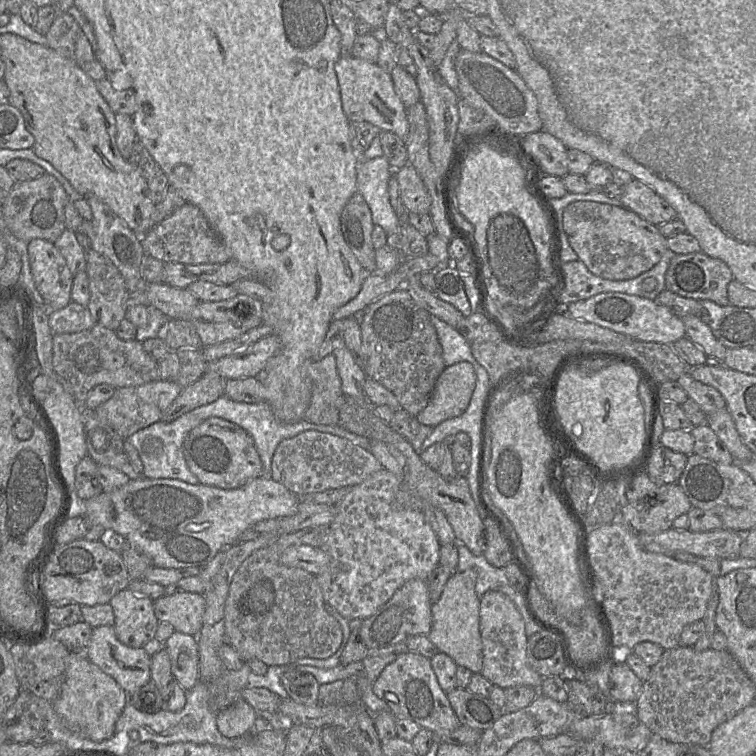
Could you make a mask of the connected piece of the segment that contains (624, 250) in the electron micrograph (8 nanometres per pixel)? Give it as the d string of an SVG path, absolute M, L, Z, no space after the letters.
M577 201L563 211L570 246L588 270L608 280L630 280L652 269L668 249L667 238L655 226L625 207Z

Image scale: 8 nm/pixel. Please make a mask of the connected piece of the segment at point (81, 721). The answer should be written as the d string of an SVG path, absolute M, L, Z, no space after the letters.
M70 651L65 681L52 705L71 731L95 742L112 737L116 721L128 702L128 694L112 677L93 664L84 651Z

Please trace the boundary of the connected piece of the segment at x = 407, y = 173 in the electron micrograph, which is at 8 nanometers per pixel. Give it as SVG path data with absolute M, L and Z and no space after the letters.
M407 163L399 170L393 170L399 185L401 201L408 212L427 214L431 207L431 197L415 168Z

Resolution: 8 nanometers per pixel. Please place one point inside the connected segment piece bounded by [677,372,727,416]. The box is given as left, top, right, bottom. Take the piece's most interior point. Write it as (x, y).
(709, 398)

